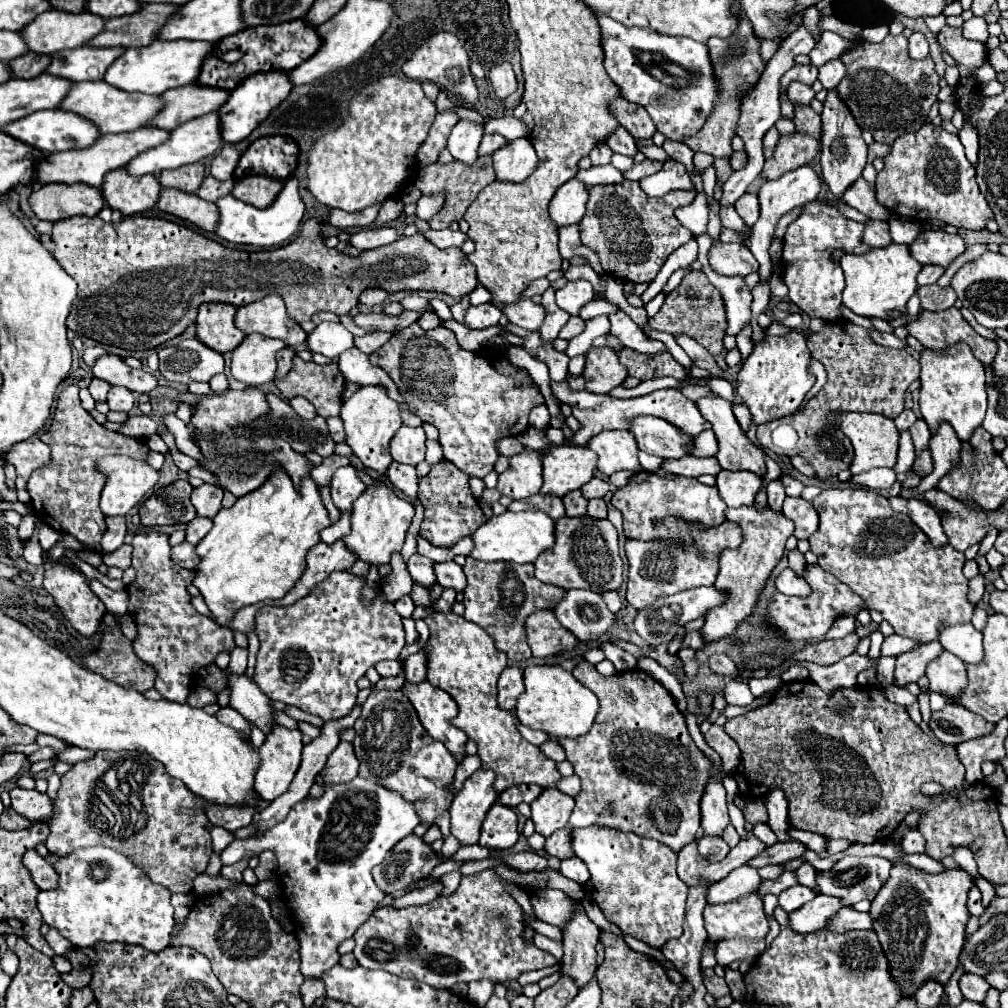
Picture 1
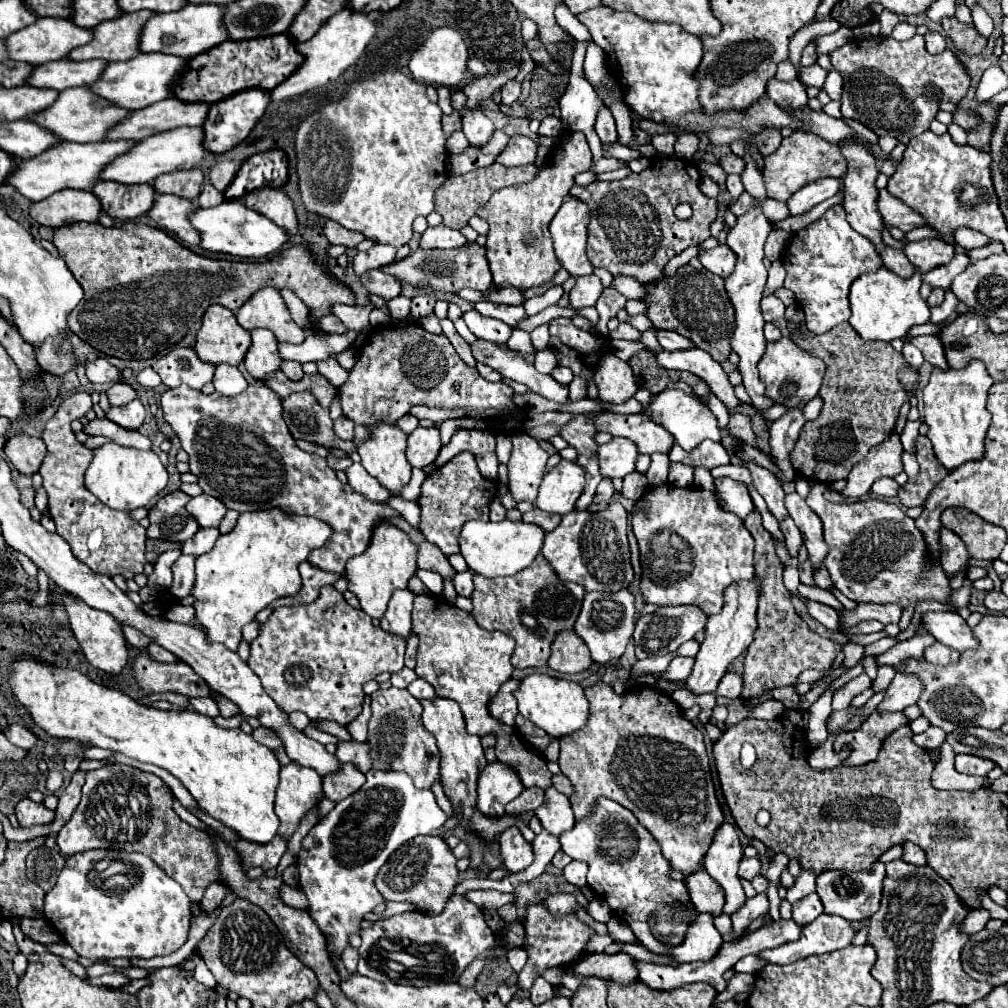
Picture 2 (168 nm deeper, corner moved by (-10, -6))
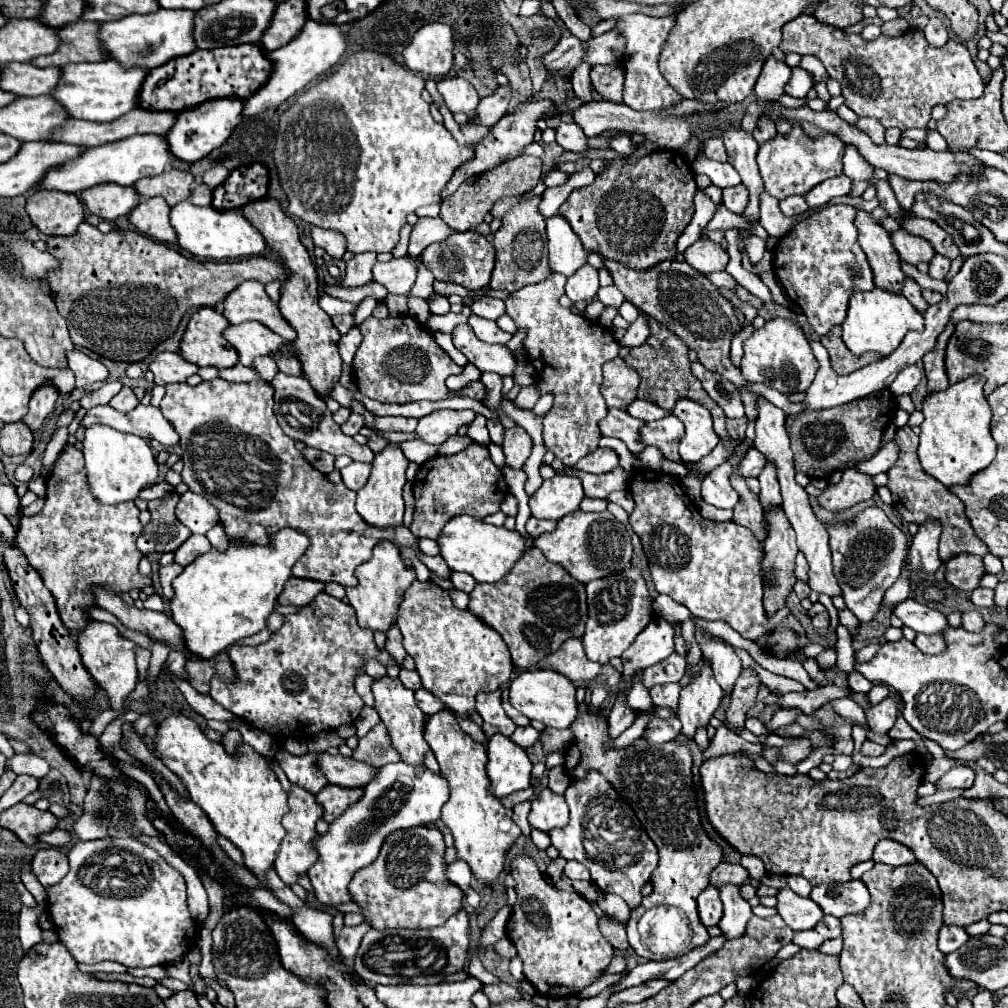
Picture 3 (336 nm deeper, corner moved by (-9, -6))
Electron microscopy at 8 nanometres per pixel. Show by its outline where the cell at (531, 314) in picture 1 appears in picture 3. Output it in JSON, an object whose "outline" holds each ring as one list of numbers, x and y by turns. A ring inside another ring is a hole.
{"outline":[[480,298,470,308,476,316,488,318,488,320,496,320,498,316,504,314,504,302,498,298]]}

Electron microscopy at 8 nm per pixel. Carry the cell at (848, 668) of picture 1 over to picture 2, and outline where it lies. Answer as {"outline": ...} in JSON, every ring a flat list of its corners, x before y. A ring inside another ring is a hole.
{"outline":[[863,672,859,676,855,676,853,680,849,680,845,686,841,686,839,690,835,690,833,694,833,710,845,710,851,706,851,700,861,694,863,690,871,688,871,678]]}

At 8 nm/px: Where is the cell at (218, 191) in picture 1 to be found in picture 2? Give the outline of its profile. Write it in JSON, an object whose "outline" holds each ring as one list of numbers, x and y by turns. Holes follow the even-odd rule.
{"outline":[[205,184,201,190,201,196,199,196,199,206,201,208,213,208,213,206,219,206,221,202,225,202,225,196,219,194,219,190,215,190,215,186]]}

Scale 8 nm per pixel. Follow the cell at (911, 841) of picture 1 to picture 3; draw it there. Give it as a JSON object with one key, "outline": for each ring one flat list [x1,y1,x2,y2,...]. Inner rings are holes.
{"outline":[[880,840,874,848,872,854,874,862,890,864,890,866,902,866,902,864,912,864,916,858,910,848,894,842,894,840]]}

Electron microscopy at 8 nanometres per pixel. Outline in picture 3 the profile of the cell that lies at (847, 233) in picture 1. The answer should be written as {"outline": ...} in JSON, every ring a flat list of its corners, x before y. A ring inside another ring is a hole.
{"outline":[[846,204,828,206,812,214,808,220,802,220,774,248,774,272,778,274,784,292,802,308,810,326,820,336,844,322,848,300,854,292,874,288,872,268,864,250,858,246,854,214,856,210]]}

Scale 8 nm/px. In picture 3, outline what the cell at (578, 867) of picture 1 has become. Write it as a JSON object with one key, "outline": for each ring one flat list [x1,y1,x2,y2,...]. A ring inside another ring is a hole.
{"outline":[[566,862,564,874,566,874,570,880,590,880,590,872,588,872,586,866,582,866,580,862]]}

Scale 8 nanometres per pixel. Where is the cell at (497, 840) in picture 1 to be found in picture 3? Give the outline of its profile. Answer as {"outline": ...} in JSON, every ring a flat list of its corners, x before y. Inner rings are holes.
{"outline":[[516,856,512,862,512,878,516,880,518,902,512,908,510,924,506,926,508,938,514,942,518,956,524,962,526,980,538,990,538,994,548,998,568,998,580,994,586,986,596,982,596,976,608,968,614,958,614,946,600,934,598,916,590,902,576,892,564,892,546,882,538,866,530,856]]}

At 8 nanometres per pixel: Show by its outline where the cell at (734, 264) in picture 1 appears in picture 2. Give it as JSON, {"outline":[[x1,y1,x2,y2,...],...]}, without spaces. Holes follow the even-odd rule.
{"outline":[[719,244,707,252,699,252,699,260,707,270,715,272,721,278,727,278,731,270,735,270,735,252,725,244]]}

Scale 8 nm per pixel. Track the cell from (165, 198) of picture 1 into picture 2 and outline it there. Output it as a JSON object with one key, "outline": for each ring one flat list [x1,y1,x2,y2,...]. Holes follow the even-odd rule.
{"outline":[[157,194,149,216,159,228,173,232,185,244,199,246,199,230,191,228,191,218,187,218,187,214,197,208,199,206,187,198,177,198,175,194]]}

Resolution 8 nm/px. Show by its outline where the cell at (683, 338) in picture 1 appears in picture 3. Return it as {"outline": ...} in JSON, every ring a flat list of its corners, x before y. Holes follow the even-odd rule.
{"outline":[[640,316,634,324,628,326,624,338,618,340,618,346,622,346,622,348,634,348,634,346,638,346,640,342,644,342,644,340,648,338,648,334,650,334,650,332,648,332,648,324,646,324,646,320]]}

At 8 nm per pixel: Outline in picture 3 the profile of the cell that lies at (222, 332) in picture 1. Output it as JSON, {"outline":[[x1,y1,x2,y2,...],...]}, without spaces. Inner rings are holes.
{"outline":[[200,308,192,314,180,340,180,354,196,366,230,368,238,362,236,350,222,336,230,322,212,308]]}

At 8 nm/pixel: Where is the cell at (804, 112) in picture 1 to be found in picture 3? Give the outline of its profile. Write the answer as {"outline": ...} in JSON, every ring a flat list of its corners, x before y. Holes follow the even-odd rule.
{"outline":[[770,56,766,60,766,66,762,66,762,74,754,86,754,94,758,98,778,100,784,94,784,86,790,80,790,74,790,68,782,60]]}

